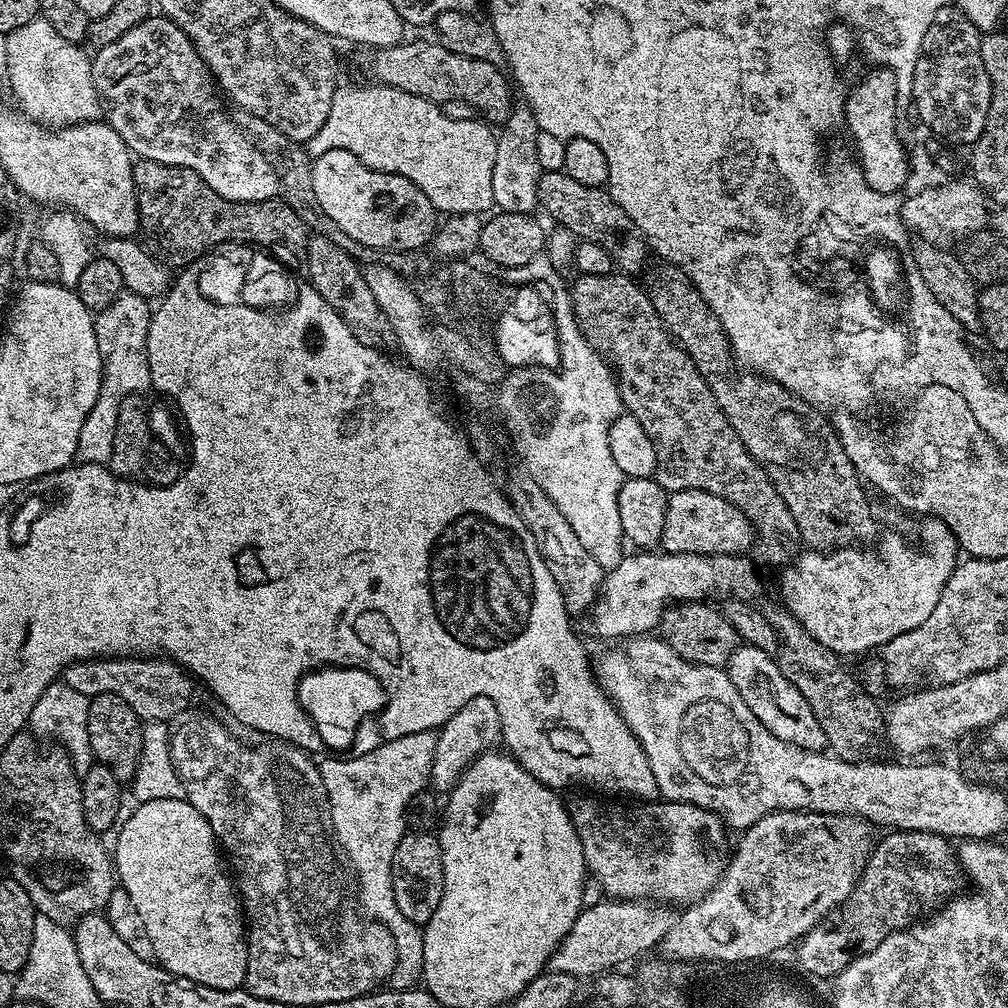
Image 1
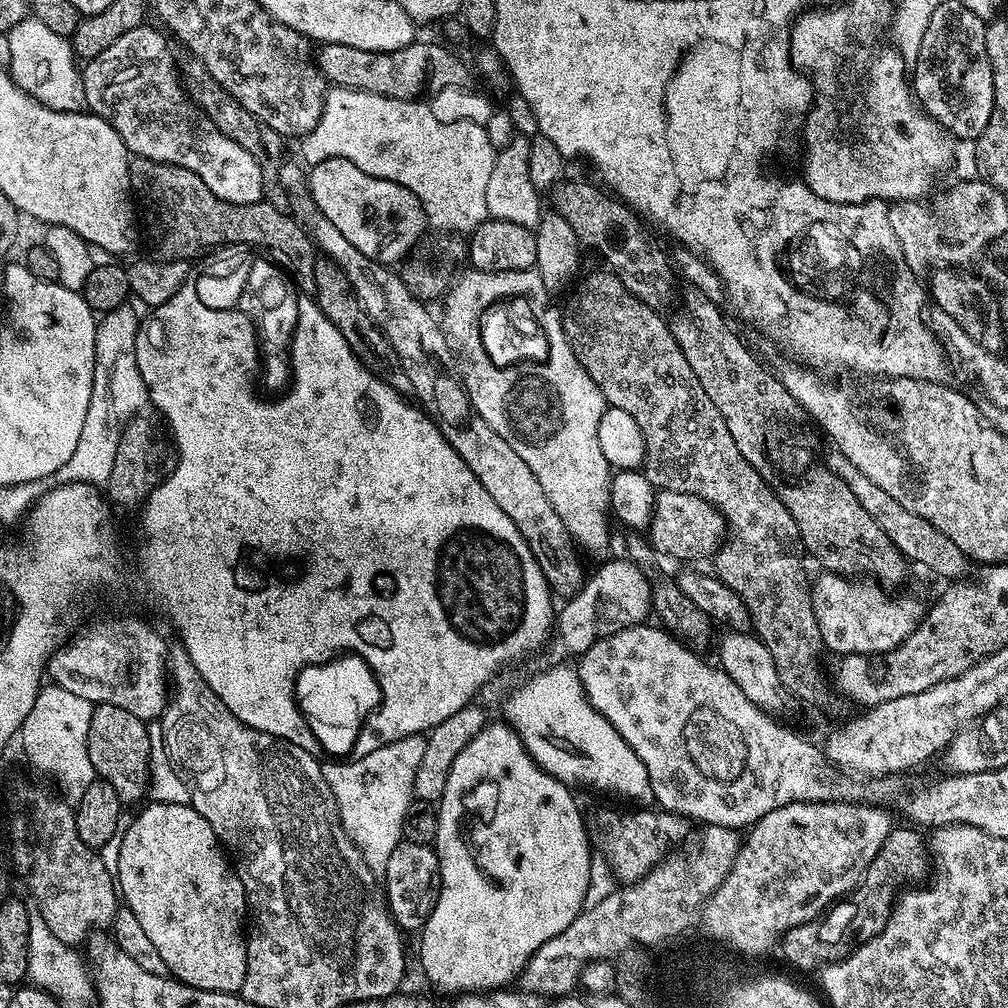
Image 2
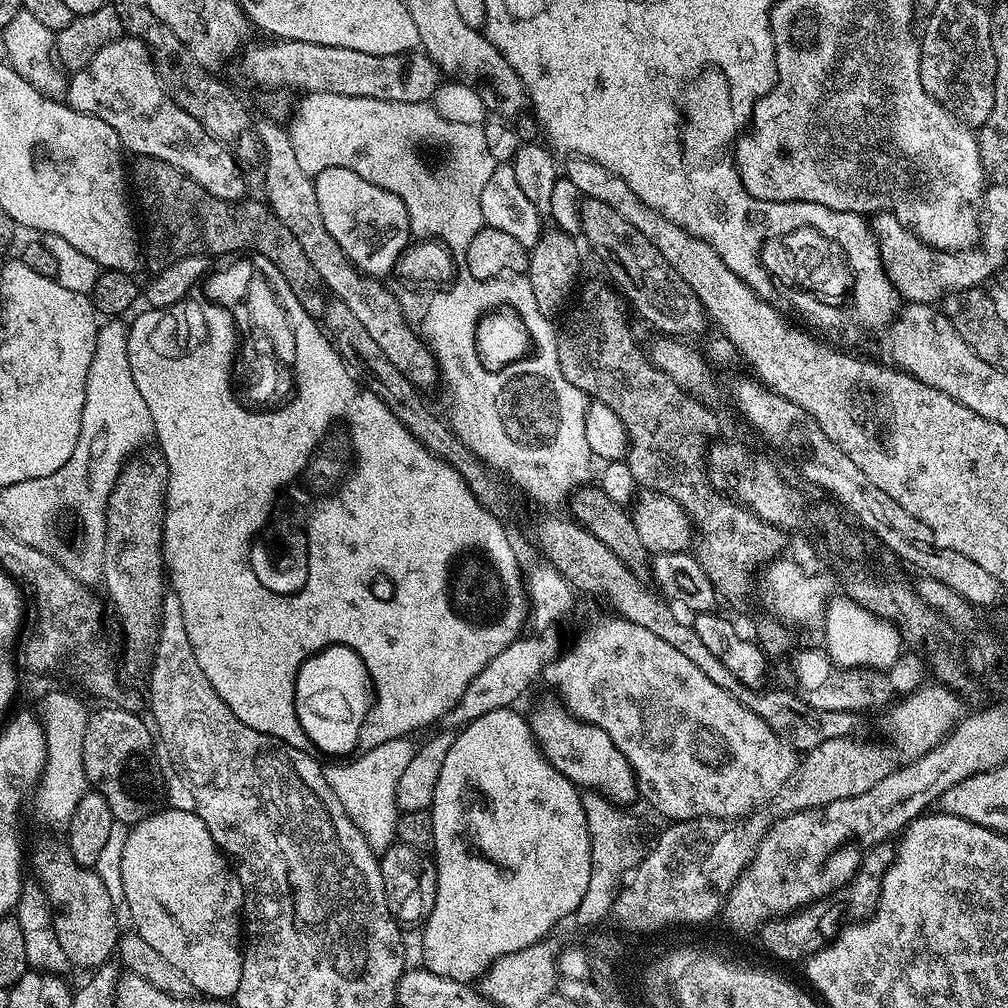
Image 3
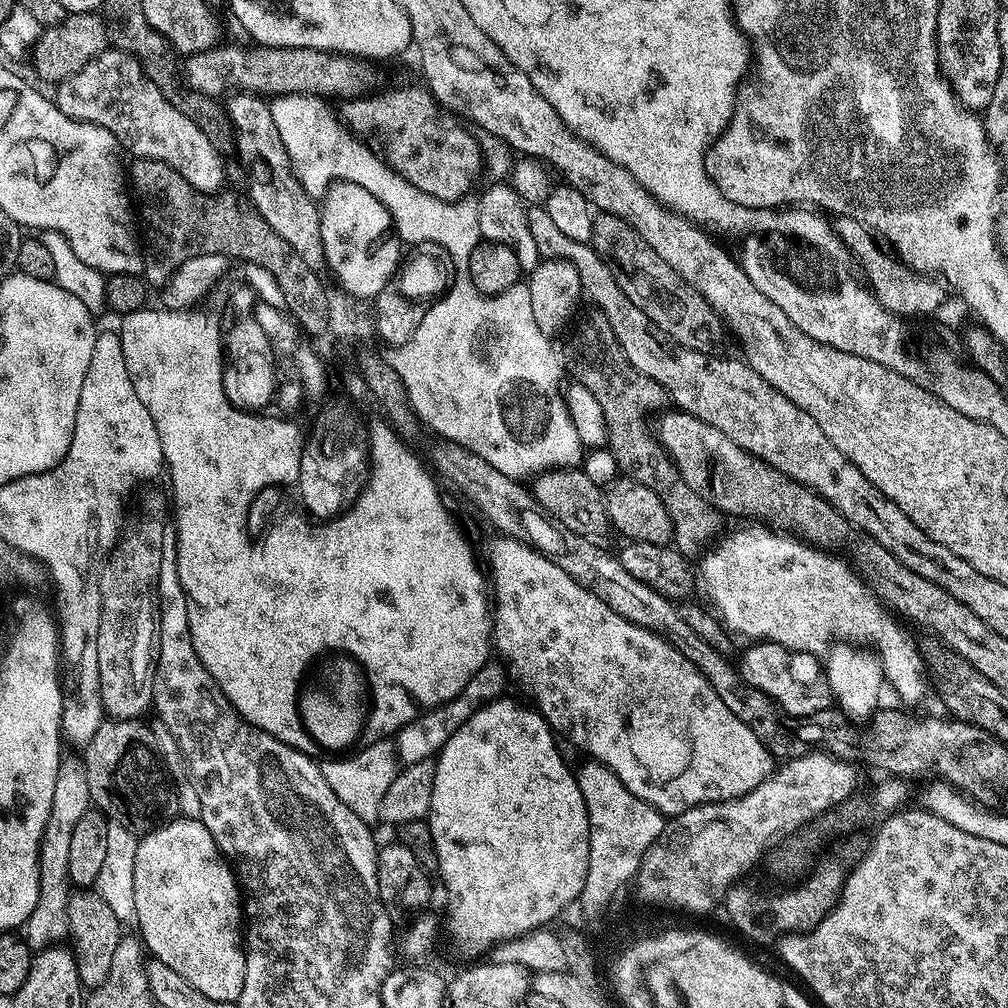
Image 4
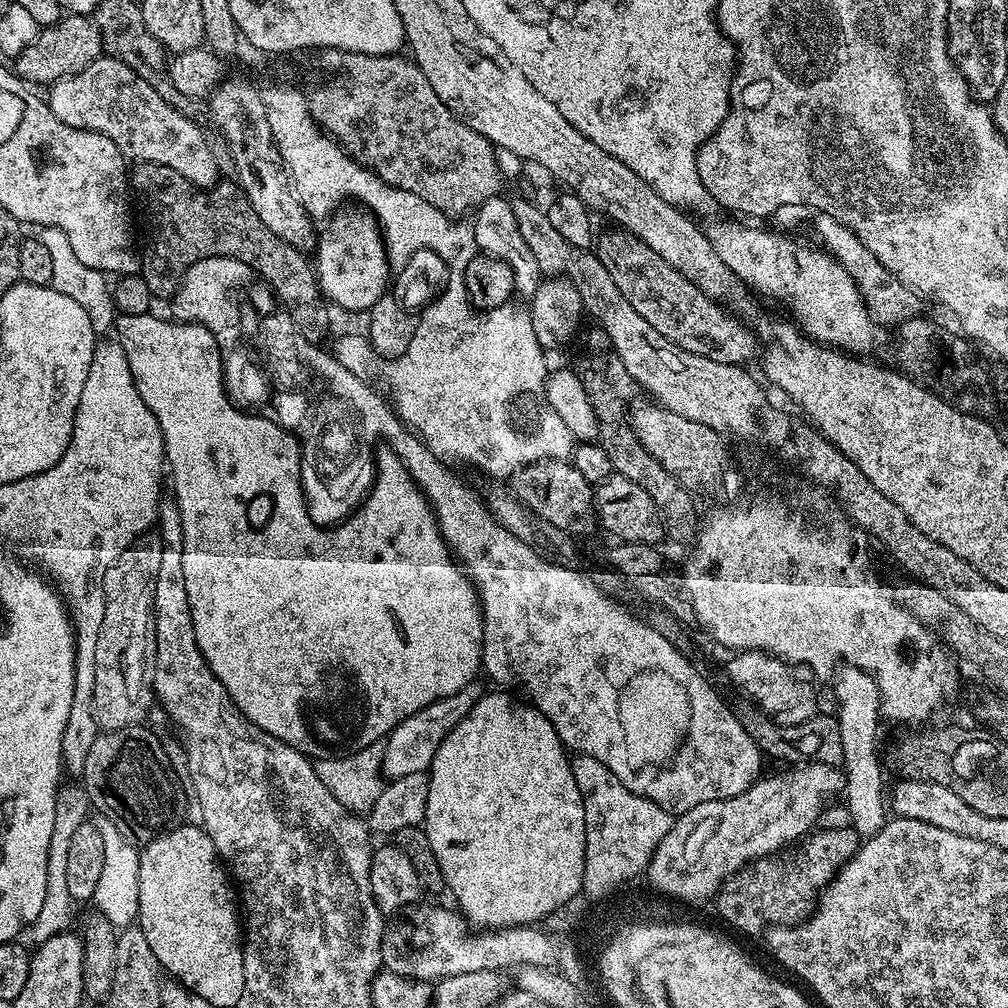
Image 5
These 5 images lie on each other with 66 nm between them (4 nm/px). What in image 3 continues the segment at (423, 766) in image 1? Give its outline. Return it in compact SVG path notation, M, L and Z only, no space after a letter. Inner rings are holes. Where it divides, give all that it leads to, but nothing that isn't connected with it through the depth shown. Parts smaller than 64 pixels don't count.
M408 738L387 740L368 752L359 753L355 757L357 760L352 758L343 762L330 762L334 764L326 764L323 767L326 782L330 782L330 790L338 794L338 802L342 802L342 810L350 814L354 826L362 830L366 842L377 854L382 854L387 848L391 848L396 840L398 815L396 791L398 778L402 778L406 766L410 766L410 758L414 751L414 744L410 741L411 739Z

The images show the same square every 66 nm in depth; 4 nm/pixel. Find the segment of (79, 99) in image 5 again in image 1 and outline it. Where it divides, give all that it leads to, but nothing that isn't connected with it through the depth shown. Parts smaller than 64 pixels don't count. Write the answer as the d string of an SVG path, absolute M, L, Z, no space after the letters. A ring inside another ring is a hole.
M153 14L134 26L134 30L122 34L118 42L110 42L110 46L99 49L95 54L97 56L91 57L92 77L100 99L100 111L122 142L126 142L129 152L142 160L194 170L194 174L198 174L210 190L234 202L271 200L279 193L276 191L281 191L282 181L276 167L256 147L239 123L224 113L212 71L188 35L174 21L163 14Z

